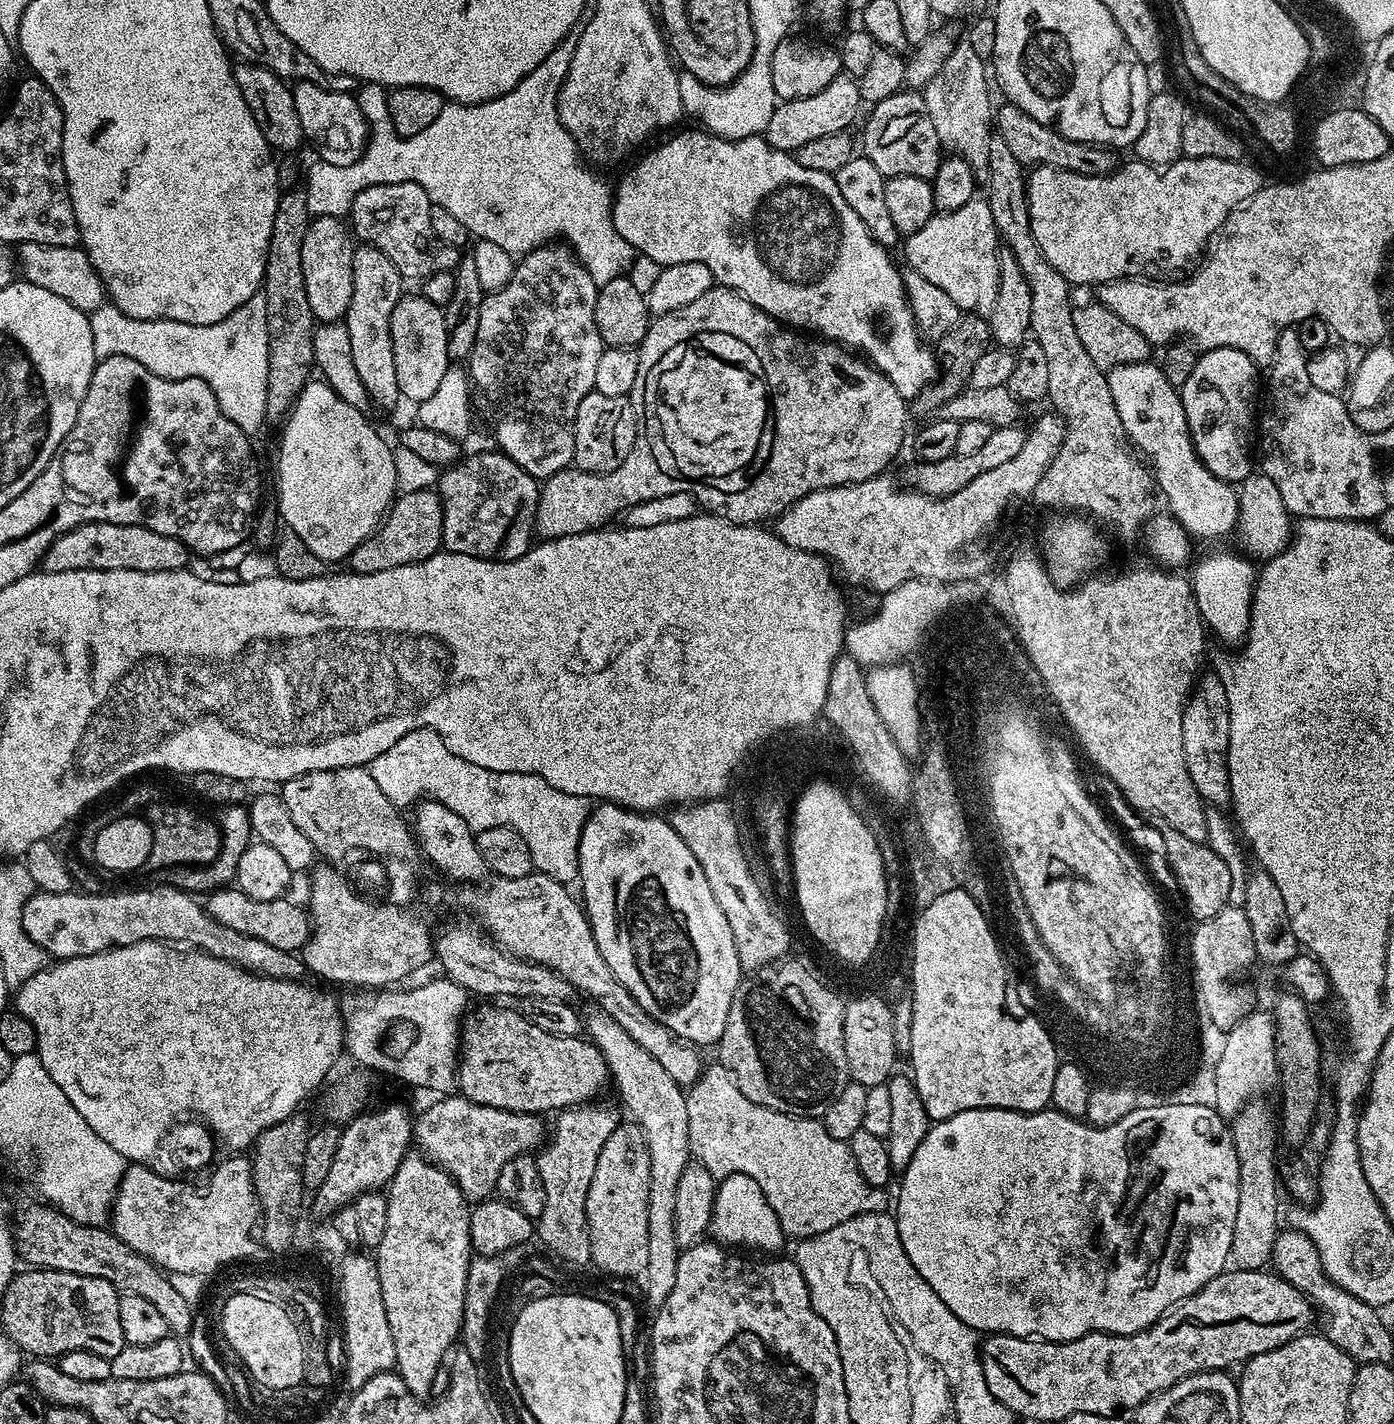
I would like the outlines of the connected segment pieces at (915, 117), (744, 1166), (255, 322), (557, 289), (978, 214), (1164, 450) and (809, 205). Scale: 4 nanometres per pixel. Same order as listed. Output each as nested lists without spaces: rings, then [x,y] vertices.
[[[901,90],[890,98],[871,105],[868,121],[864,124],[863,155],[878,166],[885,178],[889,176],[909,176],[932,181],[938,174],[942,159],[942,149],[938,130],[930,122],[923,95],[916,90]]]
[[[719,1062],[713,1064],[713,1068],[703,1069],[700,1079],[686,1092],[692,1156],[717,1178],[734,1174],[746,1174],[754,1178],[754,1182],[762,1186],[774,1214],[778,1214],[778,1222],[785,1237],[792,1239],[793,1236],[793,1241],[799,1242],[814,1234],[826,1234],[826,1230],[834,1230],[834,1226],[851,1217],[862,1213],[883,1212],[889,1207],[891,1193],[866,1182],[854,1163],[847,1141],[830,1138],[819,1119],[787,1116],[778,1110],[758,1106],[758,1102],[750,1102],[750,1098],[738,1090],[728,1069]]]
[[[257,294],[248,299],[238,310],[234,310],[222,322],[210,326],[194,326],[173,320],[139,320],[122,314],[110,302],[95,308],[88,317],[90,334],[94,334],[94,354],[100,360],[111,356],[129,356],[134,362],[142,362],[146,370],[167,380],[198,378],[214,390],[222,414],[230,418],[243,432],[255,434],[260,423],[265,423],[264,403],[268,393],[268,331],[266,330],[266,298]]]
[[[560,242],[545,244],[543,248],[536,248],[525,256],[519,257],[518,263],[513,267],[510,282],[502,286],[496,292],[487,293],[478,314],[478,338],[474,342],[474,350],[466,361],[466,371],[471,387],[484,399],[488,412],[492,415],[492,432],[496,435],[495,447],[509,456],[526,474],[530,474],[538,482],[549,480],[554,474],[569,467],[572,464],[574,454],[574,418],[578,410],[578,402],[586,398],[586,394],[594,391],[594,373],[598,367],[598,358],[602,358],[606,345],[598,334],[598,322],[594,322],[594,302],[598,286],[594,278],[582,266],[582,262],[576,257],[571,248]]]
[[[974,198],[966,202],[966,206],[958,206],[958,210],[936,212],[928,219],[926,226],[922,226],[922,230],[907,233],[903,244],[904,256],[908,259],[907,267],[922,274],[922,278],[938,286],[938,290],[943,290],[959,306],[961,313],[987,314],[992,309],[998,294],[998,237],[987,199]]]
[[[1159,363],[1119,364],[1106,372],[1110,398],[1114,398],[1114,410],[1118,410],[1118,418],[1124,427],[1124,434],[1134,445],[1135,451],[1146,461],[1155,487],[1160,488],[1164,500],[1168,503],[1167,511],[1188,531],[1193,541],[1220,540],[1231,533],[1238,518],[1238,492],[1229,481],[1218,478],[1206,470],[1206,466],[1198,458],[1192,435],[1186,422],[1186,412],[1182,410],[1182,402],[1178,389],[1166,382],[1166,374],[1162,374]]]
[[[707,130],[695,131],[677,131],[672,134],[677,136],[670,137],[665,144],[660,144],[657,148],[649,147],[647,149],[649,152],[621,178],[620,185],[615,185],[612,197],[614,226],[618,234],[622,234],[626,242],[630,242],[632,249],[639,255],[641,252],[646,259],[653,260],[656,266],[667,266],[678,262],[702,262],[710,268],[710,274],[713,275],[717,285],[731,288],[732,291],[747,298],[754,306],[758,306],[758,310],[770,314],[781,324],[796,330],[807,330],[809,333],[819,334],[823,339],[839,342],[843,347],[859,354],[889,380],[894,390],[898,390],[898,394],[904,397],[905,401],[911,402],[924,387],[933,383],[938,375],[936,357],[933,349],[929,345],[927,348],[920,341],[922,333],[916,327],[916,319],[912,317],[912,308],[908,304],[908,295],[904,293],[901,269],[896,269],[895,262],[888,257],[889,249],[877,244],[868,235],[868,228],[862,222],[862,218],[858,218],[858,214],[854,214],[846,198],[842,198],[842,190],[838,190],[835,175],[822,170],[806,170],[806,166],[798,166],[793,153],[771,148],[763,135],[741,140],[723,140]]]

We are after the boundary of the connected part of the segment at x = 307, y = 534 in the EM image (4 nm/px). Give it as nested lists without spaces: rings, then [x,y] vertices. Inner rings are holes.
[[[313,379],[306,387],[301,390],[300,395],[296,397],[295,404],[292,405],[292,411],[286,417],[286,423],[283,425],[284,437],[280,440],[280,457],[276,460],[276,500],[280,503],[278,507],[278,516],[281,521],[285,520],[287,531],[298,534],[298,538],[302,538],[302,542],[306,542],[306,546],[310,546],[310,550],[314,550],[314,554],[318,554],[318,558],[329,562],[347,561],[351,552],[366,539],[371,536],[377,528],[380,527],[387,511],[392,507],[392,501],[397,495],[396,471],[394,470],[394,448],[388,445],[386,441],[380,437],[380,432],[374,425],[368,421],[369,417],[357,410],[354,406],[350,406],[350,402],[346,402],[342,398],[338,398],[336,391],[324,383],[323,379]]]

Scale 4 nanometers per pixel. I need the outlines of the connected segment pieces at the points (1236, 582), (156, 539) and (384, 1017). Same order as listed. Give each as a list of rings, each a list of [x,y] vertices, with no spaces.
[[[1239,551],[1212,552],[1191,565],[1190,583],[1200,617],[1224,644],[1239,645],[1247,637],[1252,613],[1252,592],[1256,588],[1258,568]]]
[[[83,524],[62,534],[48,548],[42,561],[43,571],[66,570],[138,570],[139,572],[174,572],[185,567],[190,553],[181,540],[158,534],[133,524]]]
[[[439,978],[440,980],[432,980],[429,984],[424,984],[421,988],[408,988],[405,992],[396,992],[400,990],[360,990],[356,996],[342,996],[340,1000],[340,1012],[344,1018],[344,1047],[347,1055],[352,1055],[358,1063],[366,1068],[374,1068],[378,1072],[385,1072],[388,1076],[397,1076],[400,1080],[405,1080],[408,1084],[417,1084],[420,1088],[425,1088],[428,1092],[436,1092],[432,1094],[448,1094],[457,1087],[458,1084],[458,1049],[460,1046],[460,1030],[462,1021],[465,1019],[466,1013],[469,1011],[470,993],[462,986],[458,986],[458,982],[447,978]]]

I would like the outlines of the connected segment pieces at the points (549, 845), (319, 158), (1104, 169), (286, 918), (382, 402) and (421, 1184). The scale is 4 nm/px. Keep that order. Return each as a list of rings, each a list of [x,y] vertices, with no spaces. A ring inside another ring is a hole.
[[[416,728],[398,738],[390,750],[378,754],[378,758],[367,765],[367,770],[374,782],[378,782],[378,790],[390,798],[395,808],[411,809],[421,798],[427,798],[446,806],[446,810],[454,810],[454,814],[458,814],[458,818],[462,818],[462,822],[466,822],[475,833],[494,826],[518,830],[530,849],[535,871],[565,886],[577,883],[580,874],[576,865],[578,842],[582,826],[586,826],[588,821],[589,797],[554,790],[550,782],[534,772],[495,772],[486,770],[486,766],[468,765],[466,758],[450,751],[433,728]],[[452,764],[456,774],[450,770]]]
[[[363,83],[356,94],[359,110],[366,120],[368,136],[352,160],[336,164],[324,152],[315,154],[306,170],[304,189],[307,212],[311,217],[345,217],[351,211],[354,198],[372,185],[390,185],[394,182],[414,182],[422,186],[432,204],[436,205],[436,124],[420,132],[398,138],[398,128],[387,103],[387,91],[380,83]]]
[[[1004,102],[994,112],[994,132],[1002,141],[1006,142],[1010,154],[1018,158],[1022,166],[1035,166],[1045,164],[1061,168],[1067,172],[1077,172],[1087,176],[1104,176],[1117,167],[1117,153],[1110,148],[1101,148],[1098,144],[1087,144],[1086,142],[1074,142],[1062,134],[1058,134],[1050,126],[1030,118],[1018,106]]]
[[[229,886],[211,893],[207,897],[206,907],[213,918],[222,922],[222,926],[230,926],[230,930],[250,934],[250,938],[262,938],[262,942],[278,946],[278,950],[299,953],[312,934],[312,926],[307,911],[288,899],[251,896],[238,886]]]
[[[361,243],[352,253],[352,261],[354,294],[350,294],[348,313],[342,321],[350,334],[350,358],[369,401],[375,407],[377,404],[380,408],[392,408],[402,400],[398,390],[398,370],[394,370],[394,342],[390,338],[390,318],[402,295],[402,277],[394,262],[370,244]]]
[[[409,1154],[398,1166],[394,1178],[386,1186],[388,1206],[386,1208],[386,1230],[382,1234],[382,1242],[374,1249],[374,1259],[378,1270],[378,1282],[382,1284],[382,1303],[386,1305],[386,1322],[390,1322],[390,1334],[394,1337],[394,1354],[396,1355],[395,1371],[400,1373],[402,1382],[413,1392],[415,1396],[427,1397],[427,1392],[431,1390],[432,1383],[436,1380],[436,1375],[440,1372],[440,1363],[449,1355],[448,1347],[457,1343],[460,1334],[460,1323],[464,1317],[464,1295],[466,1294],[466,1274],[468,1265],[474,1259],[472,1250],[472,1239],[470,1238],[470,1201],[462,1194],[460,1187],[446,1174],[437,1164],[432,1163],[423,1154]]]

